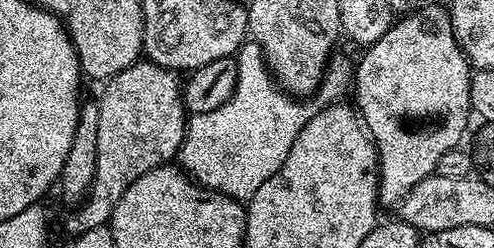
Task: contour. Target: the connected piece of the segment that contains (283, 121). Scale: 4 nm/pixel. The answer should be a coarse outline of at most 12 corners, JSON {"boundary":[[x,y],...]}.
{"boundary":[[259,43],[230,101],[187,116],[178,161],[247,201],[314,111],[273,79]]}

